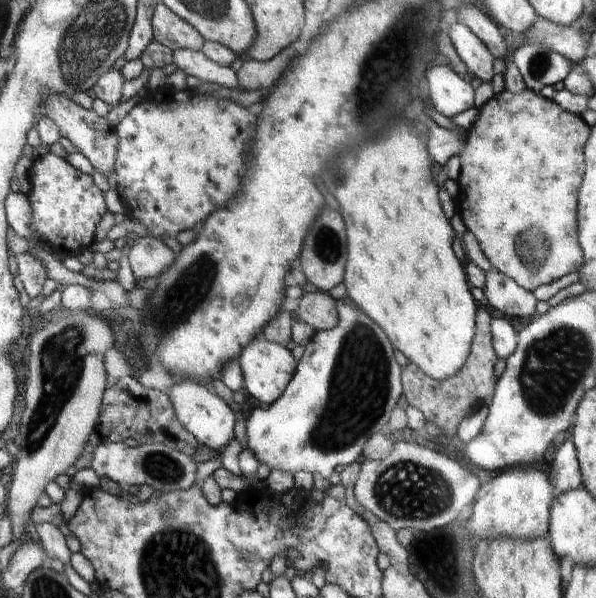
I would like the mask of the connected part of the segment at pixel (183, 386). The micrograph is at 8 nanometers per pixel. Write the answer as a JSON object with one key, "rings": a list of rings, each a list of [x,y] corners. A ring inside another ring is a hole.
{"rings":[[[190,379],[172,383],[168,397],[172,401],[172,411],[178,417],[180,425],[190,435],[194,435],[199,443],[204,443],[206,447],[214,449],[220,456],[224,447],[234,439],[234,425],[236,425],[237,418],[230,411],[230,405],[226,405],[221,397],[216,397],[214,393],[204,389],[203,384],[198,384]]]}

